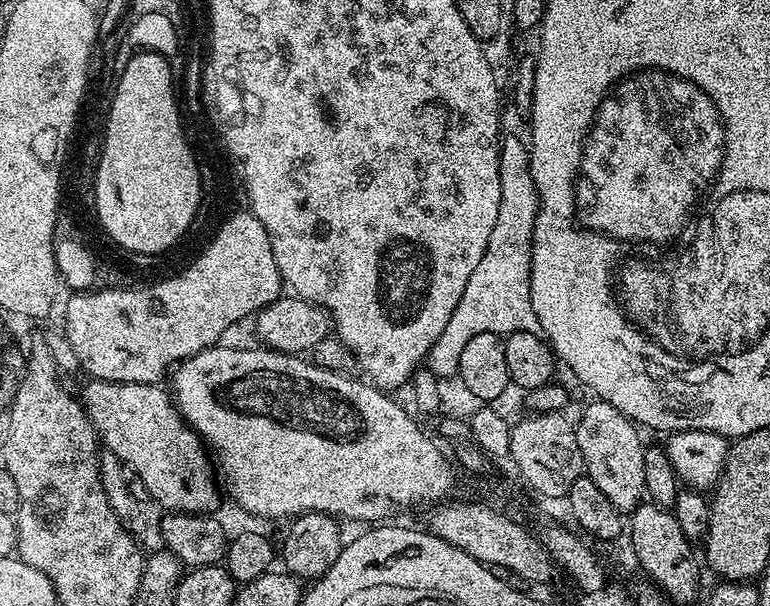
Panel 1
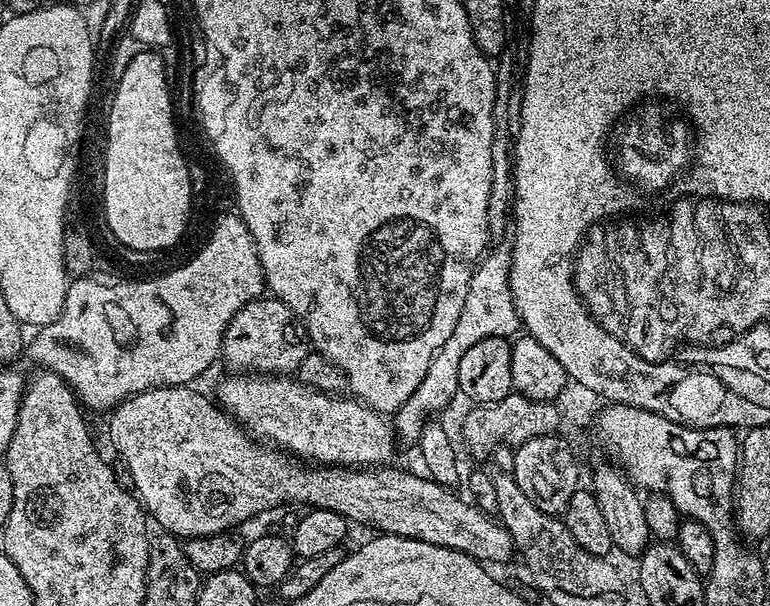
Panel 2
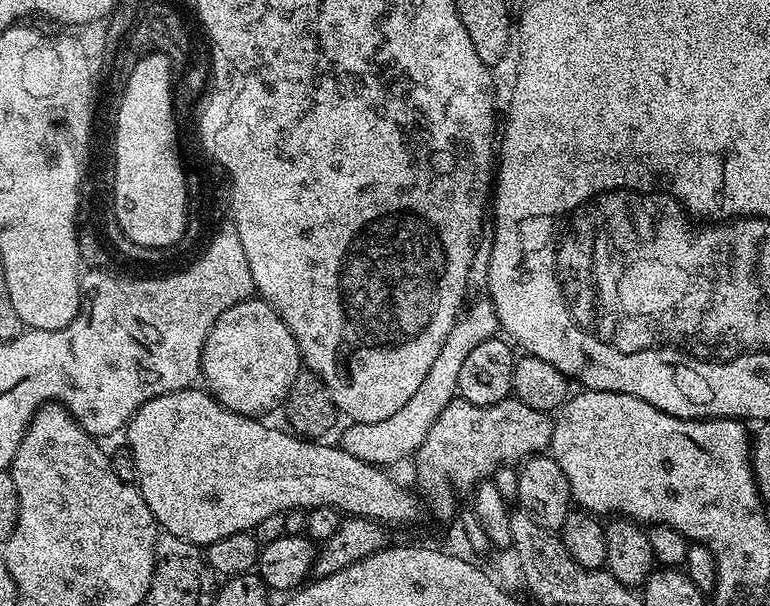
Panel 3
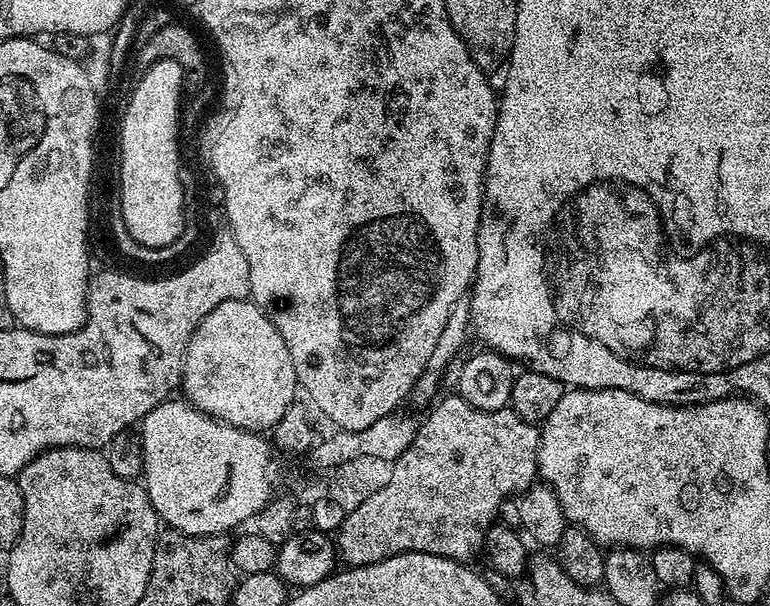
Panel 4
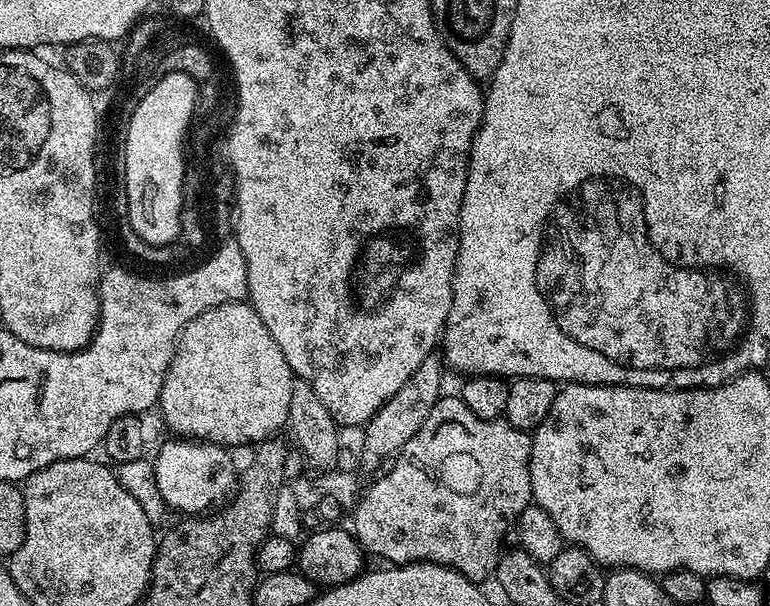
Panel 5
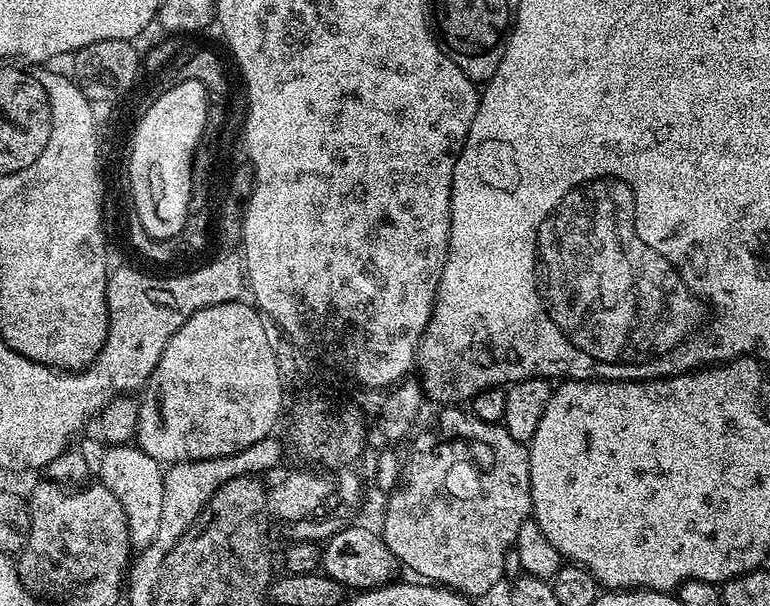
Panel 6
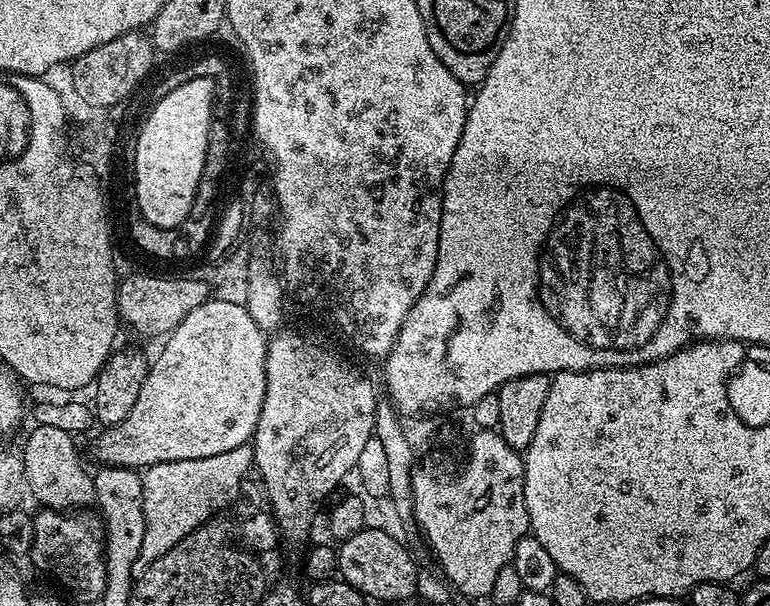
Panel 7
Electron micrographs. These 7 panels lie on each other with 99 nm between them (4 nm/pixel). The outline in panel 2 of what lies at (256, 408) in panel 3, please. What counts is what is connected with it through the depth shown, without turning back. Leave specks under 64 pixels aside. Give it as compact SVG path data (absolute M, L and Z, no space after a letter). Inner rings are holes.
M261 298L242 306L242 310L238 310L238 314L234 314L234 318L226 326L222 360L232 367L229 369L240 374L292 374L299 369L302 358L306 358L309 351L304 325L297 320L296 315L278 299Z

